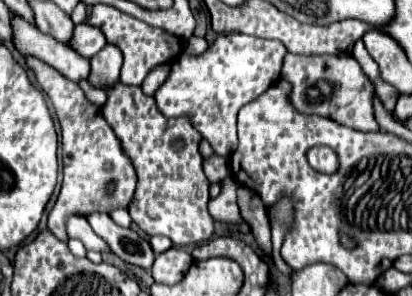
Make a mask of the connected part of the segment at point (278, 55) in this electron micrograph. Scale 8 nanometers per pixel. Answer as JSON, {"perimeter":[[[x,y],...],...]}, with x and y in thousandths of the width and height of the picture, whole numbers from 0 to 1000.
{"perimeter":[[[539,111],[524,125],[524,139],[490,179],[490,186],[451,186],[442,179],[398,274],[398,287],[374,314],[383,368],[403,395],[437,395],[456,389],[466,402],[466,422],[490,449],[490,463],[515,490],[524,524],[558,530],[568,503],[578,497],[578,449],[573,449],[573,389],[587,355],[602,341],[621,334],[636,321],[646,301],[670,287],[684,260],[684,206],[699,166],[680,139],[655,139],[655,132],[621,132],[607,118],[583,118],[583,111]]]}

